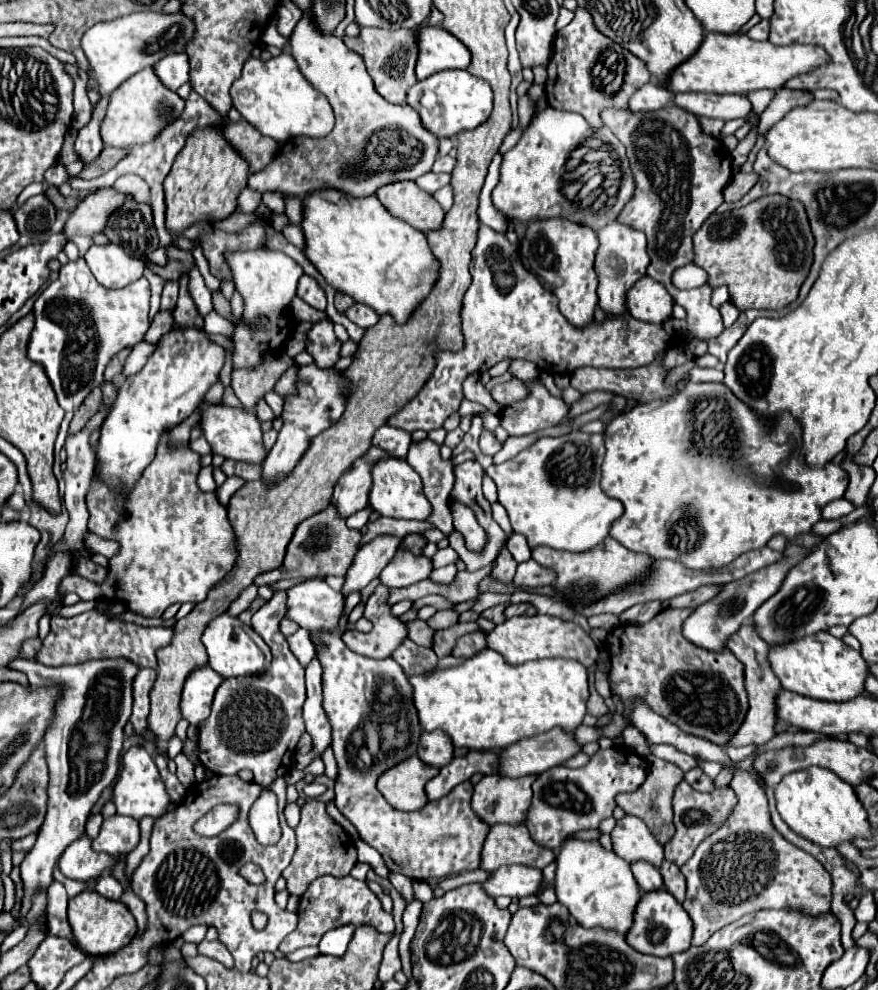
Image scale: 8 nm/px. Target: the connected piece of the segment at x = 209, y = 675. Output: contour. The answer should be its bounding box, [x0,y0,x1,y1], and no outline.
[180,666,222,726]

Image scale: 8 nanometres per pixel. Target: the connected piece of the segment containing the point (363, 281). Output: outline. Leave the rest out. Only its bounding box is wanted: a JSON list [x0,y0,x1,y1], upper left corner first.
[300,188,438,322]

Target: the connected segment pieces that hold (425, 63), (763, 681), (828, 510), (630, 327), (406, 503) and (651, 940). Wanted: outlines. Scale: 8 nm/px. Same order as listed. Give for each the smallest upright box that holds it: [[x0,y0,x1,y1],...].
[[416,26,470,80],[728,624,782,746],[822,498,854,520],[388,226,670,432],[368,458,430,520],[626,890,694,958]]

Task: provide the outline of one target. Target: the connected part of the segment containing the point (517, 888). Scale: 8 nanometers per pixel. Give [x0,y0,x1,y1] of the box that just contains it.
[482,866,542,898]

